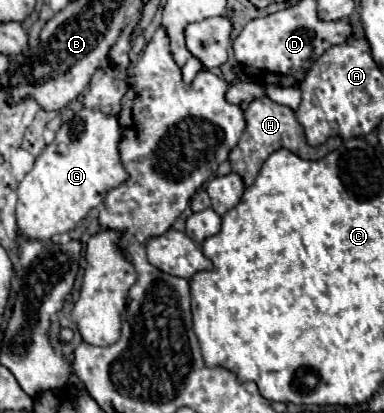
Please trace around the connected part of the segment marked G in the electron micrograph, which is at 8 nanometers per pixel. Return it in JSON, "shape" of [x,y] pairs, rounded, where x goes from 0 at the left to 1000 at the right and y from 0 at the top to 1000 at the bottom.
{"shape":[[[214,259],[182,293],[161,298],[146,317],[146,341],[177,351],[177,375],[146,375],[141,351],[125,351],[99,380],[89,404],[47,448],[42,535],[57,574],[130,579],[135,569],[172,564],[214,535],[234,506],[255,501],[276,467],[333,433],[318,404],[307,346],[318,341],[318,308],[307,278],[281,278]]]}

